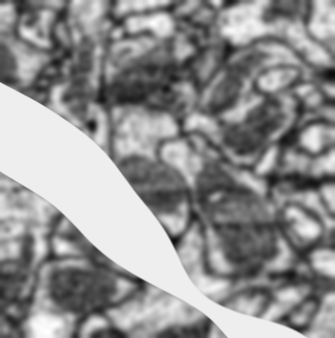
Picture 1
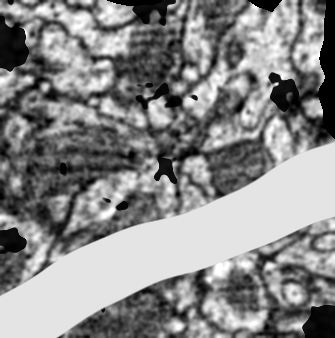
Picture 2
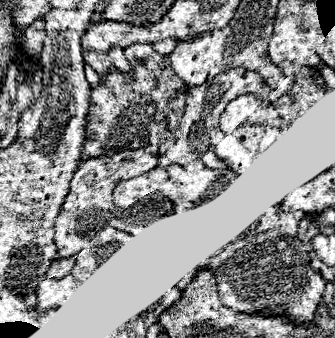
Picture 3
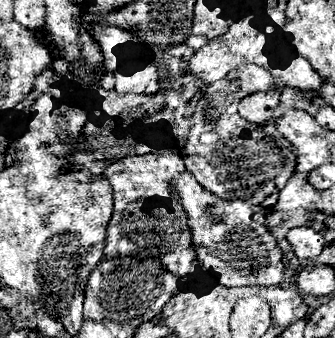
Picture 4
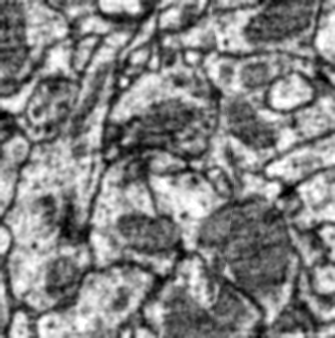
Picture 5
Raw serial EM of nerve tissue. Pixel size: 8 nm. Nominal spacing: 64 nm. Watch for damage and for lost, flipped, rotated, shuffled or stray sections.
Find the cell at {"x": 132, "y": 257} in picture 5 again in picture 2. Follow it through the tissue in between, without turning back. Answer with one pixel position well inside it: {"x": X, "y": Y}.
{"x": 139, "y": 195}

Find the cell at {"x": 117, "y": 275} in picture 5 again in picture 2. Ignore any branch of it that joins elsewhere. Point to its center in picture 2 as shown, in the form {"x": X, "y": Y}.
{"x": 115, "y": 325}

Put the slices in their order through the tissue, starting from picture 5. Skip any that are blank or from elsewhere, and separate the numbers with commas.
5, 3, 1, 4, 2

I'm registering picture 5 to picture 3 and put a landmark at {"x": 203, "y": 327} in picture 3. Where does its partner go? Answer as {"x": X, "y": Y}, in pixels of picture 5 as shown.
{"x": 194, "y": 324}

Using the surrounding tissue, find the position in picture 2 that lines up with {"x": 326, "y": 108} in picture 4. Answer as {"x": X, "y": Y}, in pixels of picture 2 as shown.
{"x": 301, "y": 116}

